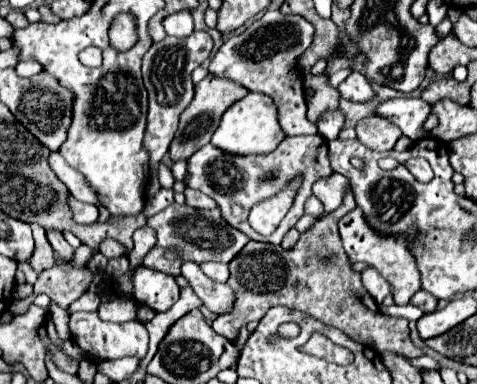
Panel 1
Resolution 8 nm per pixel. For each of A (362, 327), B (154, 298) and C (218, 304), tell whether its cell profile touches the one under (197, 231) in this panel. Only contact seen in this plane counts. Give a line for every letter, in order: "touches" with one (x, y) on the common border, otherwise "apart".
A: touches (237, 253)
B: touches (158, 270)
C: touches (188, 261)

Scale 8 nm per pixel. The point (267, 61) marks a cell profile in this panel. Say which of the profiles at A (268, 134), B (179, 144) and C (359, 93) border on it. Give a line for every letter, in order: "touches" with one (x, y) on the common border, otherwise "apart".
A: touches (274, 105)
B: touches (229, 79)
C: apart

